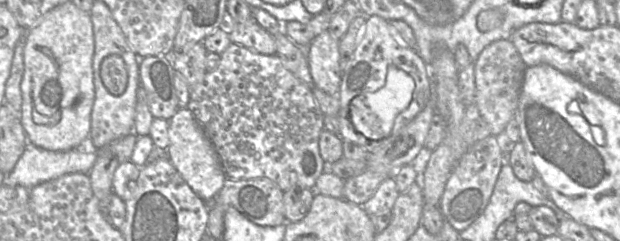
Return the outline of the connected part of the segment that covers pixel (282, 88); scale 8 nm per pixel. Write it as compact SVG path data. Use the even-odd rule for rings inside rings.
M231 43L221 54L217 68L207 72L201 82L190 86L186 108L193 113L212 143L227 178L268 178L285 192L299 187L312 188L324 172L319 137L324 129L325 115L319 109L311 88L287 70L276 54L263 55Z

